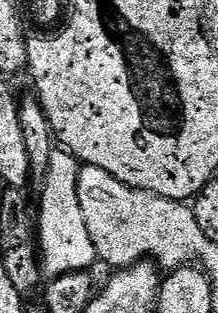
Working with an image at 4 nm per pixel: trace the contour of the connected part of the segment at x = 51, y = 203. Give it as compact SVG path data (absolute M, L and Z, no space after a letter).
M63 150L53 151L50 166L42 181L44 190L40 194L40 220L38 218L38 256L42 261L42 272L48 278L63 278L71 272L80 272L92 263L97 263L98 257L82 212L78 206L78 178L82 165L75 156Z

